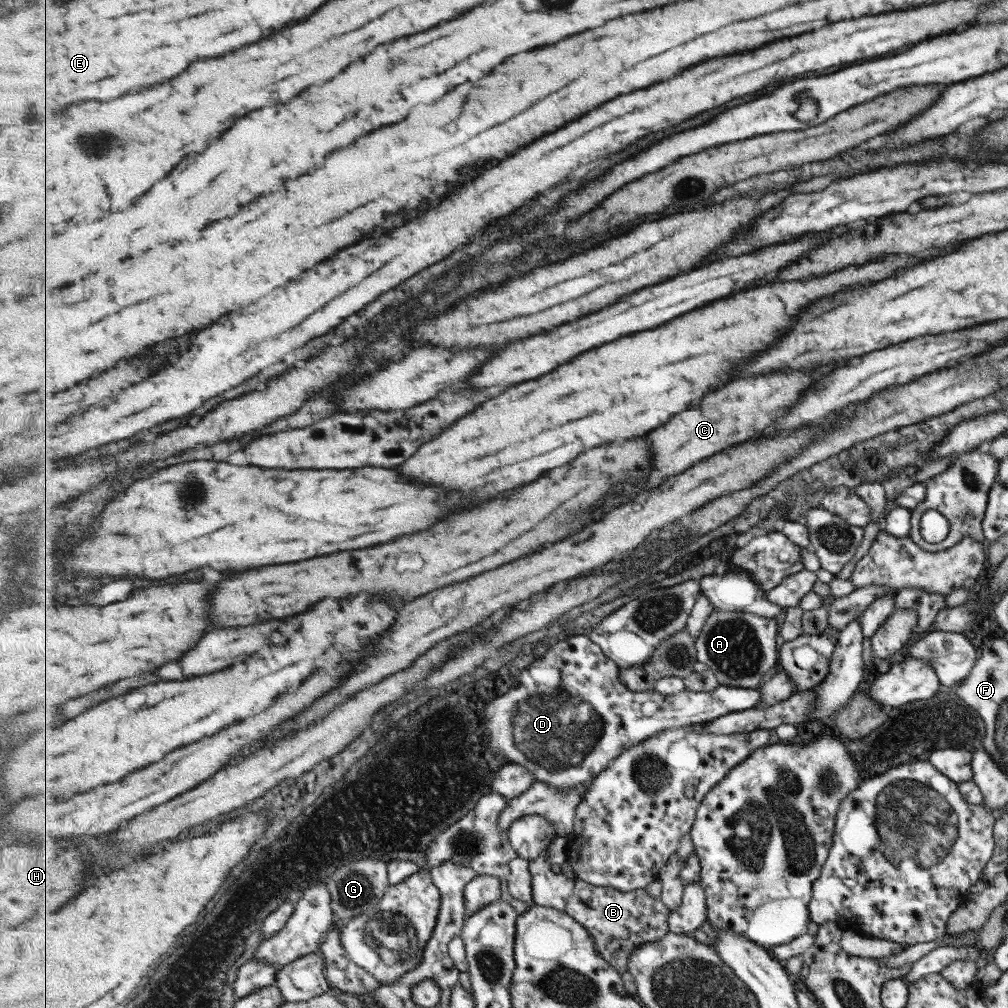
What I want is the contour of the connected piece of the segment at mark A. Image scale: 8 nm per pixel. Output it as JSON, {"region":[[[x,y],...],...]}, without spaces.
{"region":[[[713,610],[697,637],[698,662],[710,666],[716,672],[721,685],[759,688],[765,682],[765,674],[780,658],[777,640],[777,620],[764,618],[747,611]]]}

